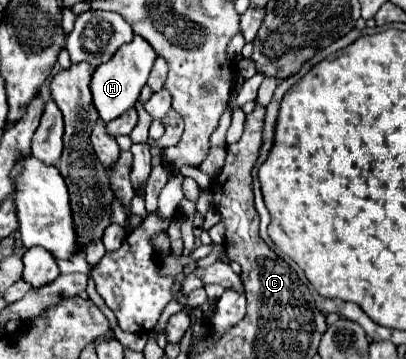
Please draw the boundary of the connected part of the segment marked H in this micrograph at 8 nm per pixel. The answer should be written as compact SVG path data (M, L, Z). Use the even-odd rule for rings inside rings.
M134 35L132 43L120 47L108 63L102 63L98 69L94 69L92 83L90 83L92 103L96 105L96 111L98 111L98 115L100 115L100 119L104 123L120 117L130 107L134 107L136 99L140 97L140 89L148 81L150 69L154 65L154 59L156 59L156 51L148 45L148 41L144 41L142 37Z

